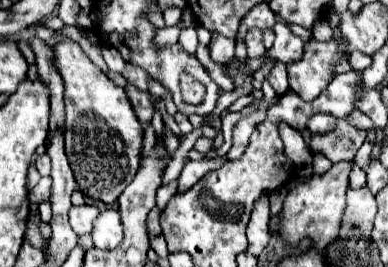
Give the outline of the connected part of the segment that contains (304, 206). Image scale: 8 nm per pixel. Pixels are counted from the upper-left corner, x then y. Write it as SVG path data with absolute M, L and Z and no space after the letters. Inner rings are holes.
M354 161L334 163L332 169L328 169L324 175L312 175L308 183L298 185L288 193L280 211L280 233L288 243L296 245L302 237L310 237L316 249L324 251L330 243L334 243L334 239L338 239L338 231L342 227L342 211L346 209L346 191L352 165Z

